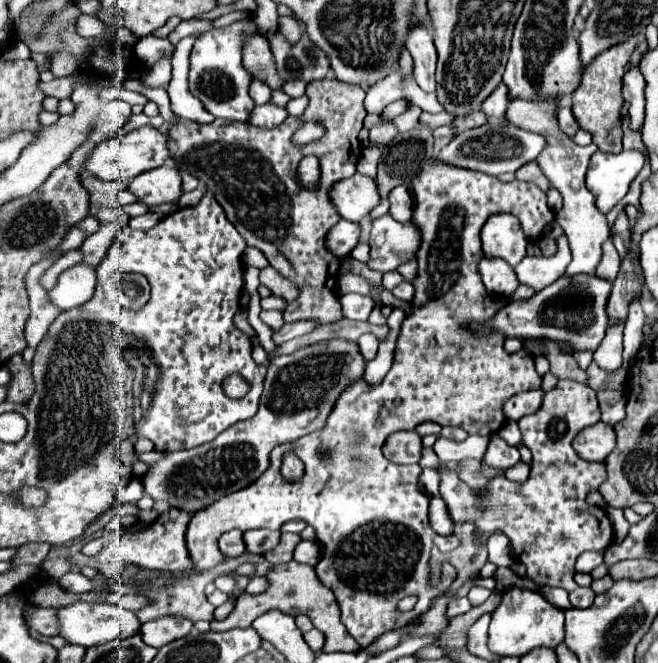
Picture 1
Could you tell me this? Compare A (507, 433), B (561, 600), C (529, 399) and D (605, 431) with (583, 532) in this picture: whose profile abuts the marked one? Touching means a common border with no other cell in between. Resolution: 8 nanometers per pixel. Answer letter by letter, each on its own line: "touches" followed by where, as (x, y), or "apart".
A: touches (520, 432)
B: touches (560, 588)
C: touches (535, 410)
D: touches (576, 451)

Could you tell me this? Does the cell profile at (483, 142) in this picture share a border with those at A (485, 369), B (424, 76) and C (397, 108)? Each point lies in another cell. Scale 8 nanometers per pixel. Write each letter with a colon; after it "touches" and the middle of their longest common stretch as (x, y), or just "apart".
A: touches (464, 167)
B: apart
C: apart

